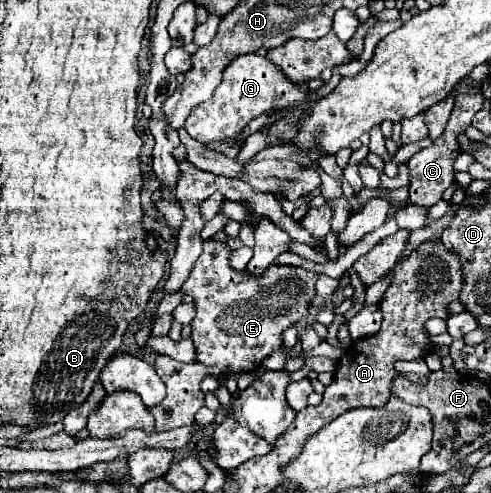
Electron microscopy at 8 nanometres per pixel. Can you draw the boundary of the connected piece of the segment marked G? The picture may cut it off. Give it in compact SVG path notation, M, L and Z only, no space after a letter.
M242 54L236 60L232 60L224 74L222 82L214 90L214 96L194 108L190 112L184 128L186 132L204 144L222 140L222 138L232 138L244 130L244 126L254 120L256 116L274 110L274 108L286 108L290 104L298 104L306 100L306 88L298 88L290 84L278 66L274 66L268 58L262 58L258 54Z

